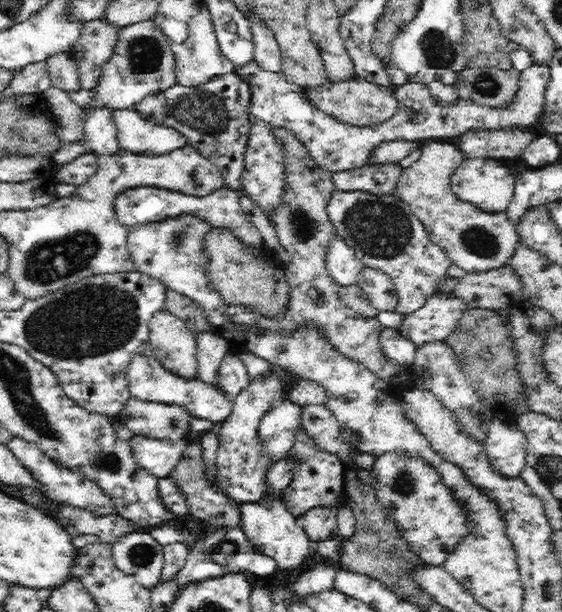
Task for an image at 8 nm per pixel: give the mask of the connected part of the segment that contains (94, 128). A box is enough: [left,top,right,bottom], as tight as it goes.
[82,108,121,158]

